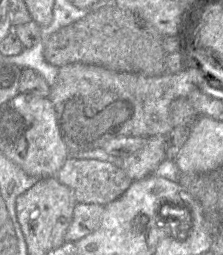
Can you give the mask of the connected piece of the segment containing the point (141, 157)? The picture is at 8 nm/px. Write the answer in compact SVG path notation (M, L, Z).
M153 135L145 137L145 143L138 151L123 158L121 169L131 180L139 180L153 174L157 166L166 159L165 153L165 135Z

